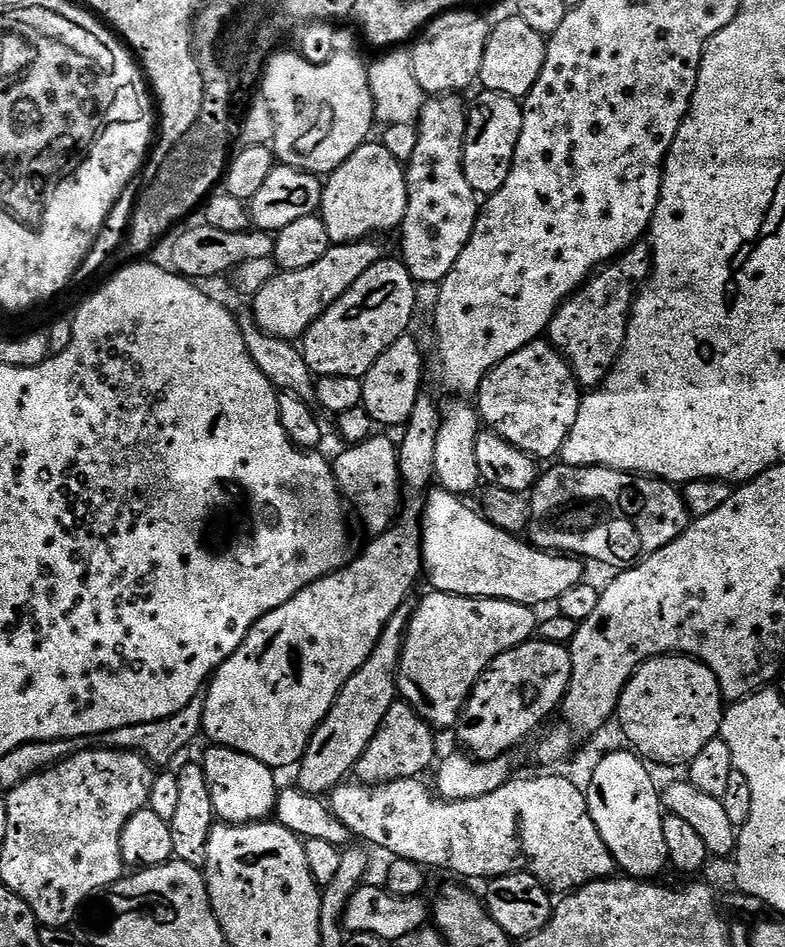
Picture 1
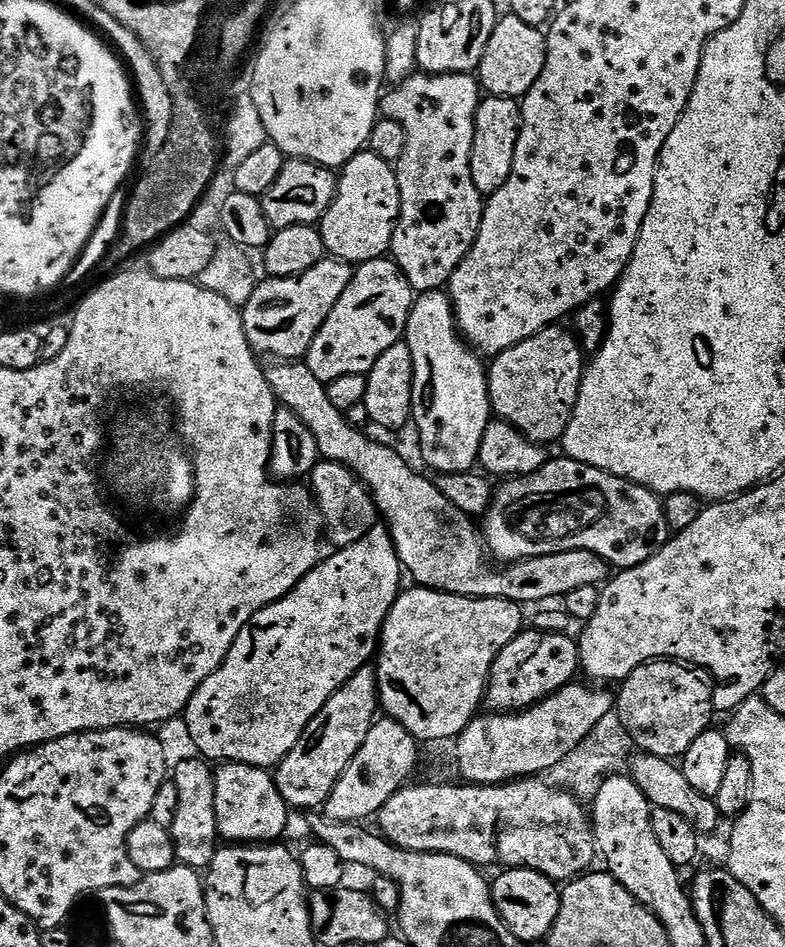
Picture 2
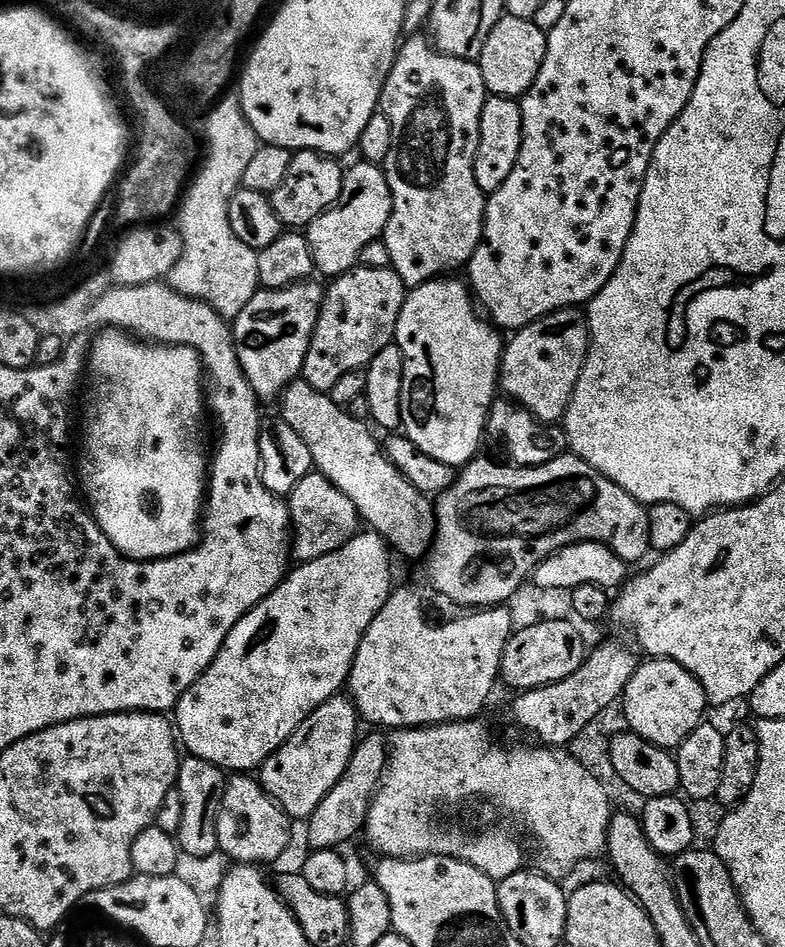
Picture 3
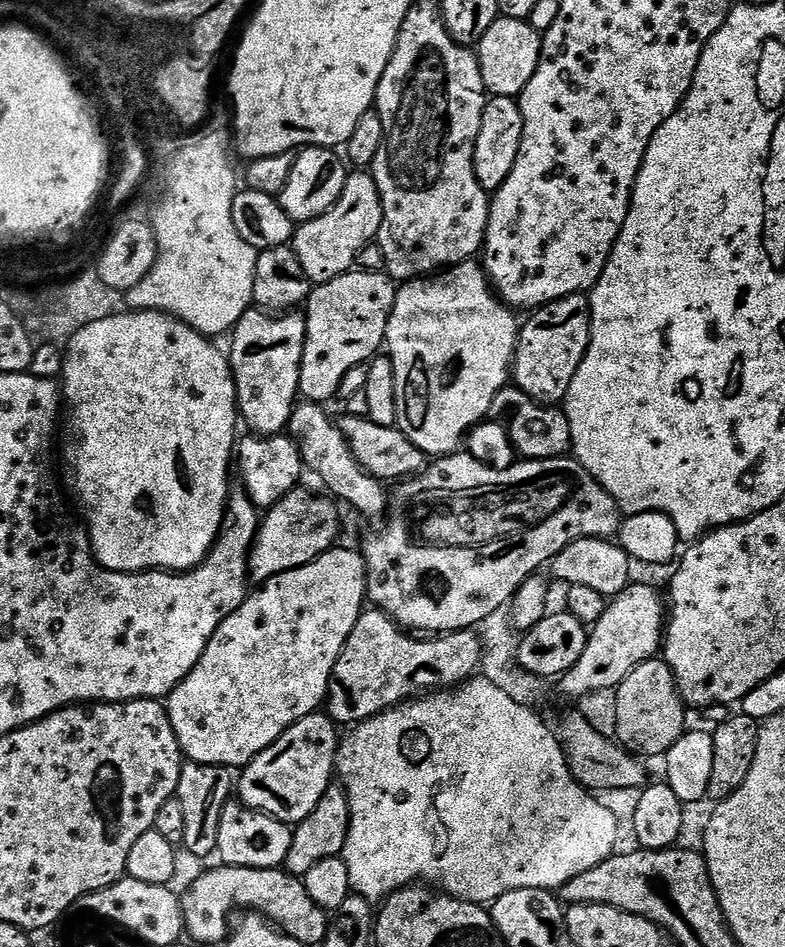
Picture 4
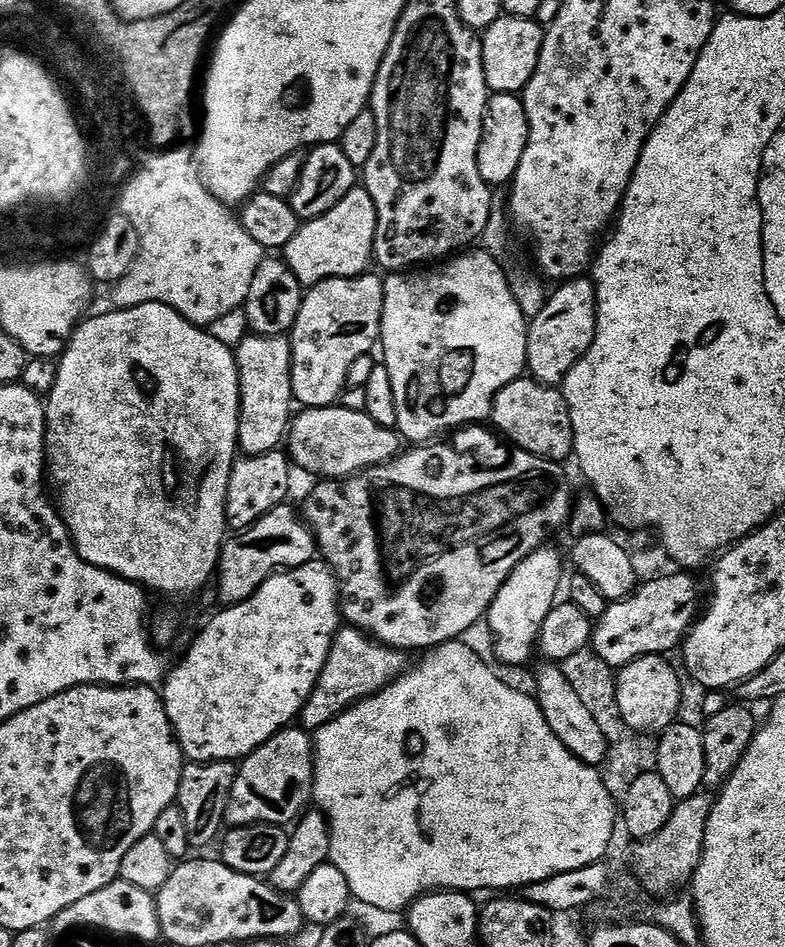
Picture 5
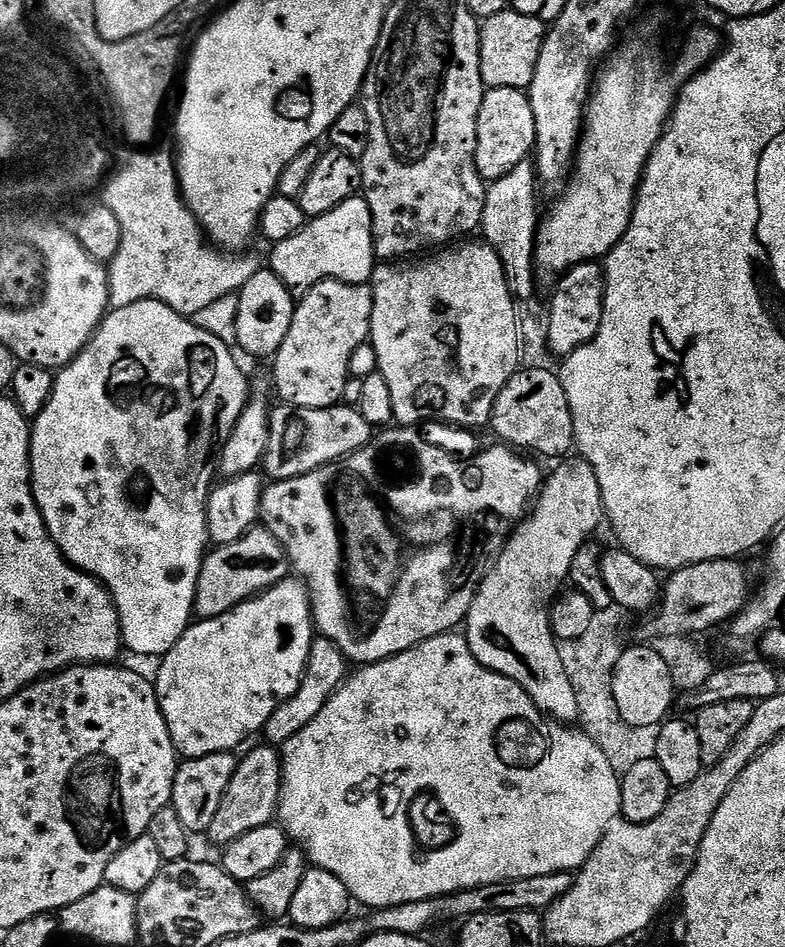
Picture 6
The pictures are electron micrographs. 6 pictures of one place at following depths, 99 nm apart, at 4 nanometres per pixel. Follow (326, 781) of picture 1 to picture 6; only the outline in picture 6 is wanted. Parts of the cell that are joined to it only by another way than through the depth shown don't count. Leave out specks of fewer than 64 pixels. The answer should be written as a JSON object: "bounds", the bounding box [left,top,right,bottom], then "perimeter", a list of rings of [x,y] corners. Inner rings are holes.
{"bounds":[206,747,282,846],"perimeter":[[[275,747],[256,748],[245,760],[241,759],[236,766],[234,778],[230,778],[230,786],[226,786],[226,794],[222,798],[222,806],[218,806],[218,814],[214,814],[214,822],[210,822],[206,833],[219,846],[227,846],[233,840],[242,838],[250,830],[258,830],[262,826],[273,823],[277,819],[280,807],[280,782],[282,779],[282,756]]]}

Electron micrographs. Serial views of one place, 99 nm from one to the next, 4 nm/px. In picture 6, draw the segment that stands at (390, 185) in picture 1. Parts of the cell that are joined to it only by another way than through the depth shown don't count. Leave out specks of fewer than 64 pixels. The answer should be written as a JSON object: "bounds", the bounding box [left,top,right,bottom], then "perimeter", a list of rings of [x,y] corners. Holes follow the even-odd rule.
{"bounds":[270,194,378,294],"perimeter":[[[360,194],[342,202],[342,206],[334,206],[334,210],[330,210],[326,214],[311,217],[305,223],[304,228],[298,230],[298,234],[294,234],[285,240],[275,241],[271,248],[272,264],[270,264],[270,271],[278,278],[282,278],[282,282],[293,294],[309,292],[315,284],[321,284],[324,280],[340,280],[344,284],[368,284],[378,263],[374,238],[372,237],[370,206]]]}

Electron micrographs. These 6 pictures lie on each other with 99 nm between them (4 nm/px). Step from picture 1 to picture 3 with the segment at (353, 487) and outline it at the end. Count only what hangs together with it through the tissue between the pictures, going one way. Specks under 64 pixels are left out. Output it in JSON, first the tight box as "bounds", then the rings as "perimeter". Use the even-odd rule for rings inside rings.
{"bounds":[287,470,358,562],"perimeter":[[[315,470],[309,472],[298,486],[294,486],[291,496],[287,497],[288,514],[290,517],[290,528],[294,533],[294,556],[297,561],[303,562],[322,558],[334,550],[338,550],[357,535],[358,517],[354,502],[338,490],[320,472]]]}

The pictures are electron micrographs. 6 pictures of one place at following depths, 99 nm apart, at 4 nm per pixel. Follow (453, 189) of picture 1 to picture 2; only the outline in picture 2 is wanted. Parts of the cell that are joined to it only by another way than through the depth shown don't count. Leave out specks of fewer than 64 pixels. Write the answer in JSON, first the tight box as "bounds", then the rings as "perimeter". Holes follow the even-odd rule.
{"bounds":[382,74,485,293],"perimeter":[[[413,74],[395,85],[382,100],[382,112],[387,119],[398,122],[406,130],[406,150],[394,167],[400,195],[400,219],[396,221],[390,249],[400,272],[412,287],[413,293],[434,292],[443,289],[452,279],[452,272],[466,258],[480,233],[484,217],[485,197],[474,186],[470,174],[470,158],[474,146],[476,111],[482,99],[482,89],[475,75],[462,74]]]}

